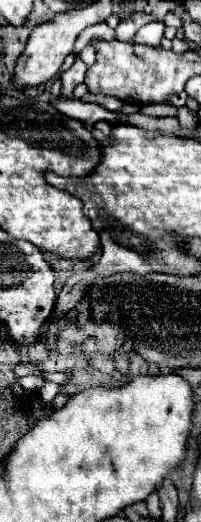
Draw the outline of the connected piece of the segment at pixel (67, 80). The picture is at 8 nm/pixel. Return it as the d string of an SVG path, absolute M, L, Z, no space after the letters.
M78 57L78 59L76 59L76 63L74 63L68 71L64 71L64 73L60 75L60 81L62 81L60 97L64 97L64 99L72 97L74 87L76 87L76 85L80 85L80 83L84 83L86 69L88 69L88 65L84 65L84 63L82 63L82 59Z

